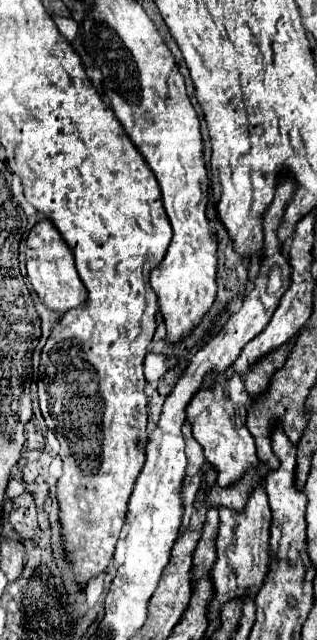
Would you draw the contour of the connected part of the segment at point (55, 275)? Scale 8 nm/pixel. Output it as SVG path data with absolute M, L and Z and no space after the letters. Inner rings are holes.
M39 219L35 227L31 229L27 237L27 255L25 255L25 267L27 267L27 277L39 295L39 301L53 311L69 311L73 307L79 307L87 299L85 285L81 283L77 269L75 269L75 259L69 249L69 245L63 241L61 233L49 219Z

